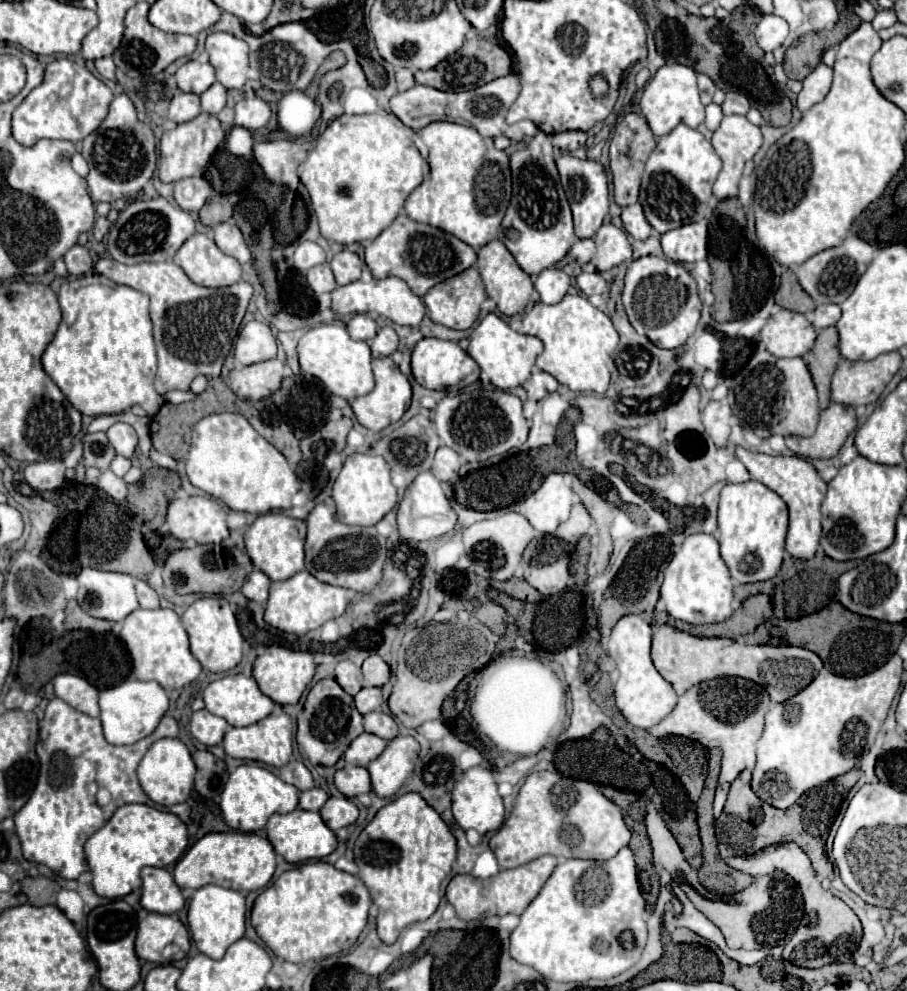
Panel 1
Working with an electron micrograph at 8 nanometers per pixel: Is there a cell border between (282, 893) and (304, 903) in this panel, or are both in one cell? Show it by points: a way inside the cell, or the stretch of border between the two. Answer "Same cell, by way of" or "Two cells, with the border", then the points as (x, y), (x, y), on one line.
Same cell, by way of (292, 904)

